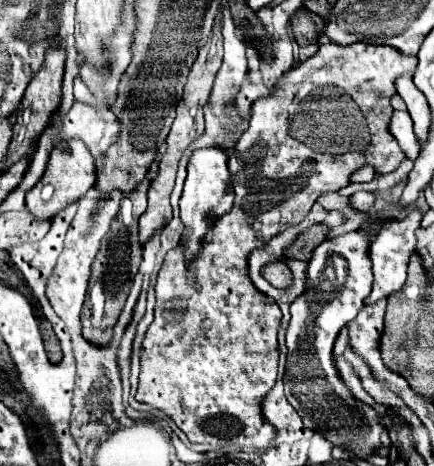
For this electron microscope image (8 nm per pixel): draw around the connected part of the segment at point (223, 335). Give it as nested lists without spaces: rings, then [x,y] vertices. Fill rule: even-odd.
[[[322,44],[320,50],[308,58],[306,62],[294,66],[290,70],[290,74],[278,82],[276,92],[272,92],[268,98],[260,98],[254,106],[252,106],[252,120],[250,120],[250,128],[240,136],[234,154],[228,158],[228,170],[232,174],[232,192],[236,194],[236,202],[232,206],[232,210],[228,214],[224,214],[224,218],[216,218],[216,226],[212,226],[212,230],[208,230],[208,234],[204,234],[204,250],[200,250],[200,258],[196,258],[196,262],[192,262],[192,266],[188,266],[188,262],[184,262],[184,250],[180,250],[178,246],[172,248],[166,254],[164,266],[158,274],[158,282],[156,282],[156,308],[154,308],[154,322],[148,326],[144,342],[142,342],[142,354],[140,354],[140,384],[138,384],[138,392],[136,392],[136,400],[150,404],[156,410],[162,410],[168,418],[174,420],[174,424],[188,436],[190,442],[194,444],[212,444],[212,446],[254,446],[254,448],[268,448],[272,444],[272,440],[276,440],[276,428],[264,418],[262,414],[262,402],[266,398],[266,394],[274,388],[276,384],[276,372],[278,372],[278,360],[280,360],[280,346],[278,346],[278,328],[282,322],[282,312],[276,306],[276,302],[264,294],[260,294],[256,290],[256,286],[250,280],[248,274],[248,258],[250,252],[266,246],[270,242],[272,236],[294,228],[296,224],[300,224],[304,220],[304,216],[310,212],[312,204],[328,192],[338,192],[340,188],[348,186],[348,178],[352,176],[352,170],[358,170],[360,166],[372,166],[378,174],[380,172],[392,172],[398,168],[398,164],[406,158],[406,154],[402,152],[402,148],[398,146],[396,138],[390,132],[390,118],[394,114],[392,108],[392,96],[396,96],[396,78],[400,74],[414,74],[416,72],[416,56],[406,56],[400,54],[398,50],[392,50],[392,46],[374,46],[374,44],[350,44],[350,46],[338,46],[338,44]]]

